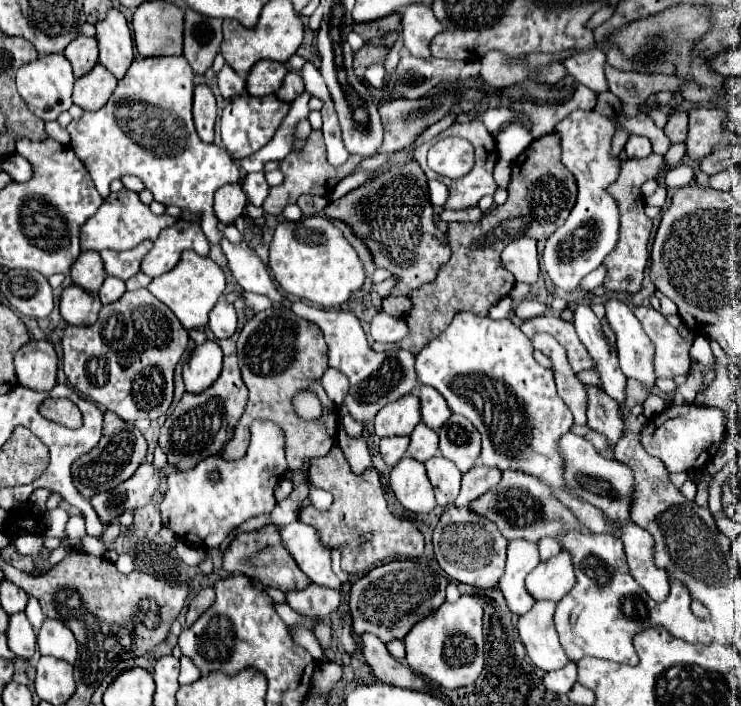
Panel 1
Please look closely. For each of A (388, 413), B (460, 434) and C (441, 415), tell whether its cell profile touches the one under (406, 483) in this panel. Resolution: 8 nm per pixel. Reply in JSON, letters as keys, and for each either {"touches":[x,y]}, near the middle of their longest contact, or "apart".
{"A":"apart","B":"apart","C":"apart"}

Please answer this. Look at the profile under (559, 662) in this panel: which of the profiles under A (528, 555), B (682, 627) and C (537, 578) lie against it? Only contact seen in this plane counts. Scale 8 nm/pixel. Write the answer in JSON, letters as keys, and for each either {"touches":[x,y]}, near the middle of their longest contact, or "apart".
{"A":{"touches":[527,610]},"B":{"touches":[557,634]},"C":{"touches":[546,599]}}

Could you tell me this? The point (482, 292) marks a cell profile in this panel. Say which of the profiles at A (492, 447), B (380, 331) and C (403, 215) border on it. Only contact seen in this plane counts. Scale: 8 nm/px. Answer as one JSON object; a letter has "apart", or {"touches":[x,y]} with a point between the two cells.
{"A":{"touches":[450,323]},"B":{"touches":[407,330]},"C":{"touches":[438,267]}}

